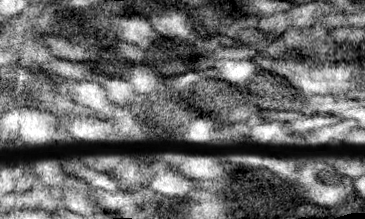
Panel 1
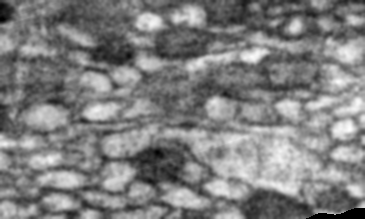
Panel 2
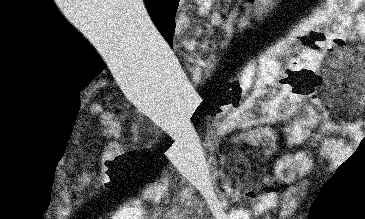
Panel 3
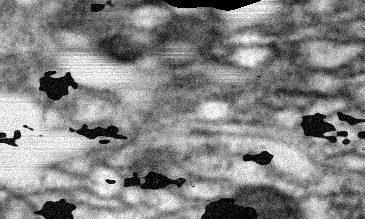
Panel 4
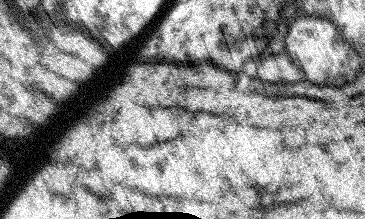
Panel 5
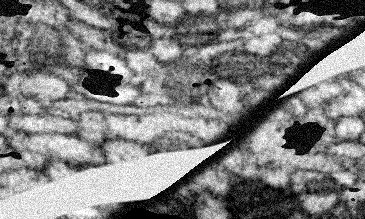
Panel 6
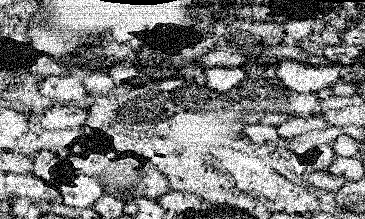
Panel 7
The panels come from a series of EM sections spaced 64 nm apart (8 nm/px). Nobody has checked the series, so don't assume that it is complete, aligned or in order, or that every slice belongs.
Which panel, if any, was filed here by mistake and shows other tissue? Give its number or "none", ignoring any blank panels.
5

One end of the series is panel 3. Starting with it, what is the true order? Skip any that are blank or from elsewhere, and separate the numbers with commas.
3, 4, 7, 1, 6, 2

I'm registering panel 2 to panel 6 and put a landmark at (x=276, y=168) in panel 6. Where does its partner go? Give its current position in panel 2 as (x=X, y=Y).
(x=284, y=179)

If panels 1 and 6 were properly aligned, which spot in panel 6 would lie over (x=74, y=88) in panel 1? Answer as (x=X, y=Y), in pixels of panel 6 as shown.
(x=84, y=55)

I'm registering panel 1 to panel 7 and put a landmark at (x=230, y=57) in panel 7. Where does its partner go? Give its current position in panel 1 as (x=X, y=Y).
(x=236, y=51)

